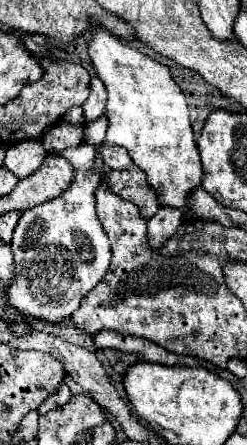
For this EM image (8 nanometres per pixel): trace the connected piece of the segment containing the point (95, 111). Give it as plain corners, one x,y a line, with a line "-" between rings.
91,77
91,93
83,105
85,121
99,119
105,113
105,101
107,101
107,91
105,91
103,81
99,77

